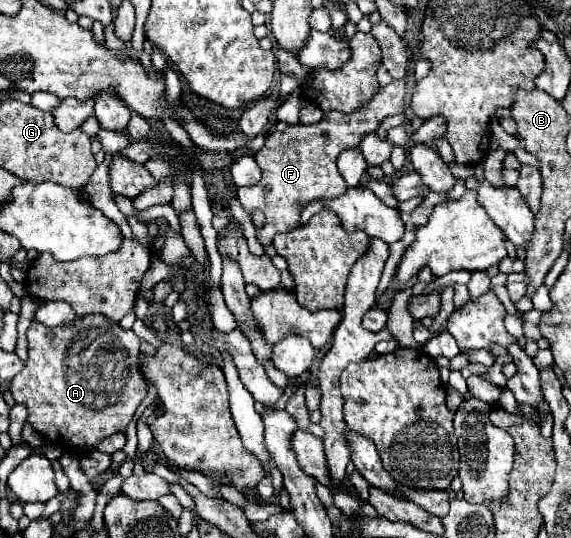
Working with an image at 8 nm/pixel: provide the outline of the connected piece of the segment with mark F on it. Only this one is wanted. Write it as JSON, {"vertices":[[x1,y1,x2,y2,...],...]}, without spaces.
{"vertices":[[402,79,392,81,386,87,378,87,378,93,354,113,326,111,324,119,314,125,292,125,286,131,274,131,266,137,264,147,254,155,262,169,262,179,256,187,238,189,236,199,252,217,254,211,264,213,262,227,256,227,256,239,268,247,276,233,292,231,300,225,300,211,306,203,314,199,334,199,348,191,344,177,336,167,340,151,348,147,358,147,366,133,378,129,380,121,388,115,404,111,406,83]]}

